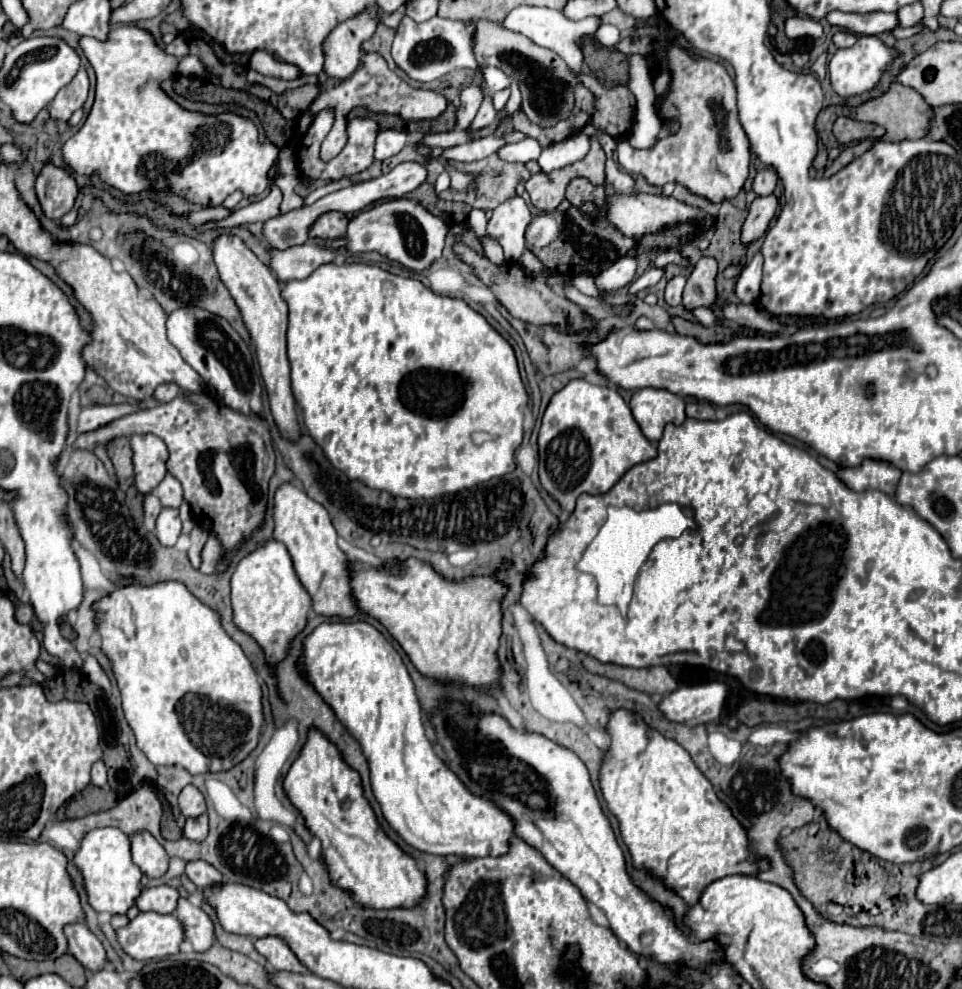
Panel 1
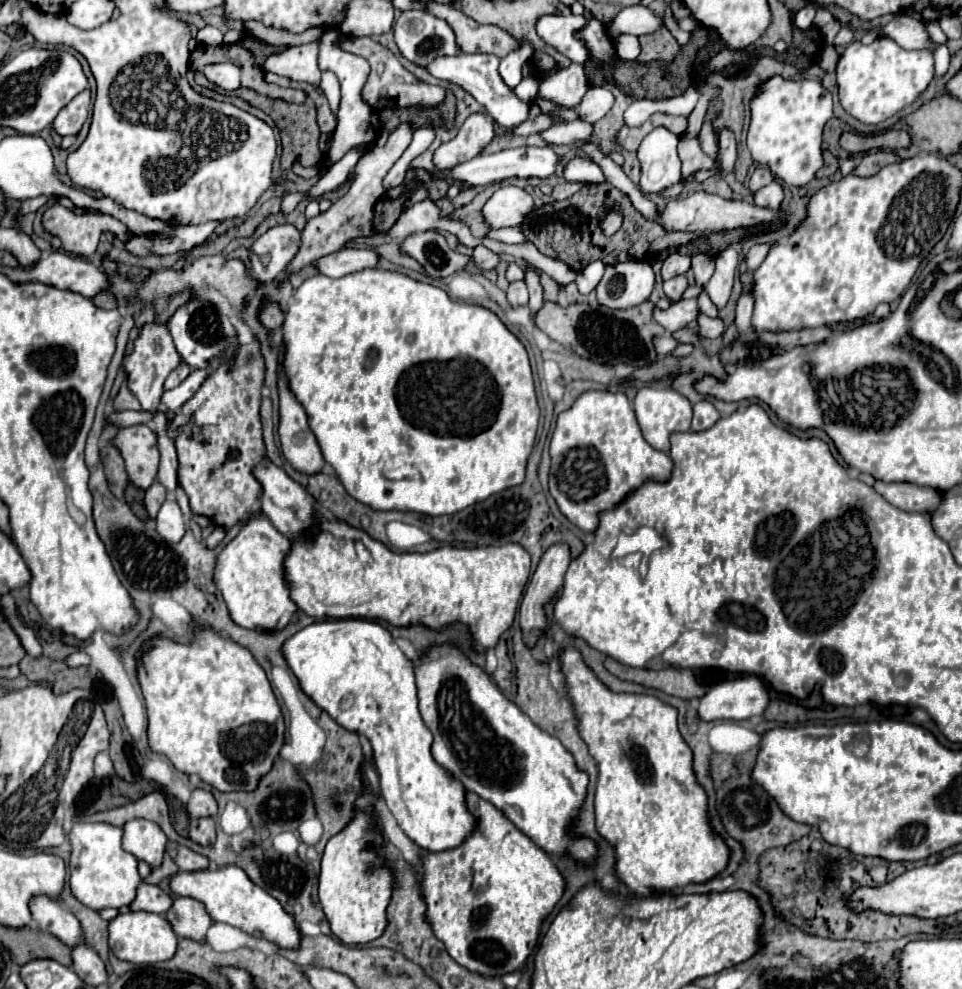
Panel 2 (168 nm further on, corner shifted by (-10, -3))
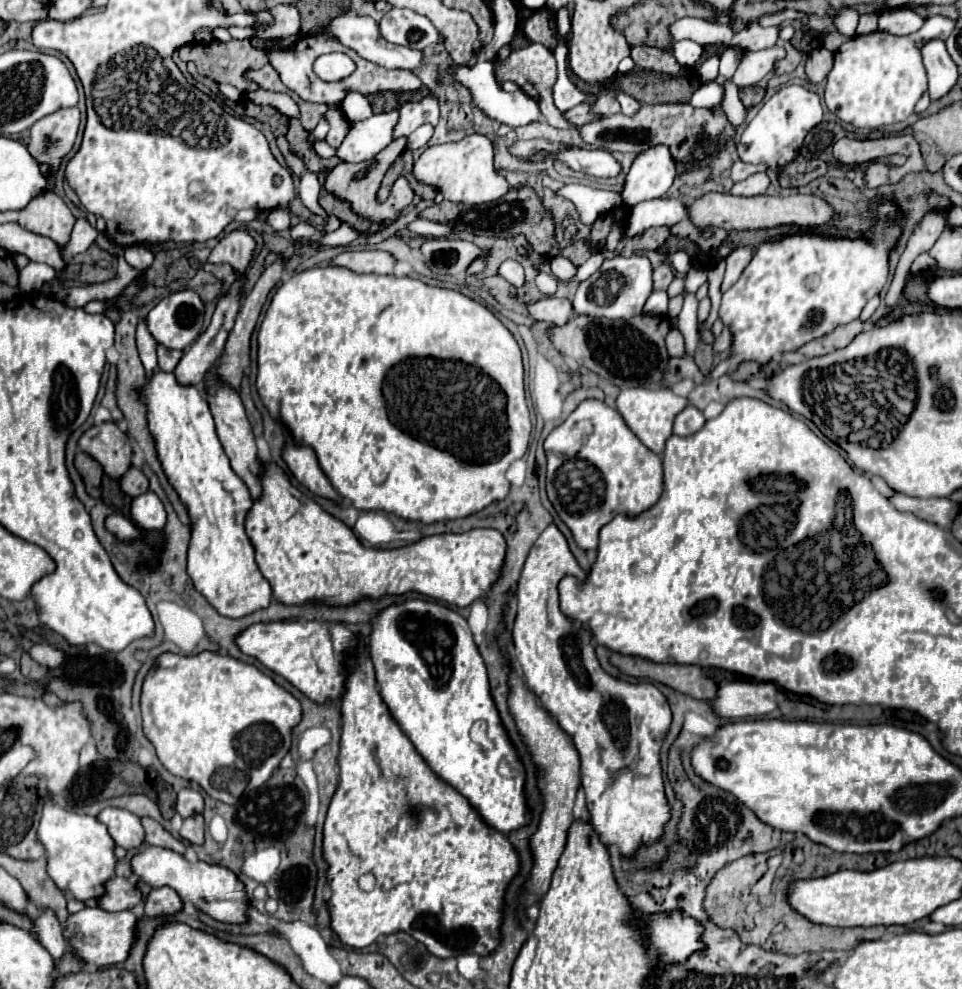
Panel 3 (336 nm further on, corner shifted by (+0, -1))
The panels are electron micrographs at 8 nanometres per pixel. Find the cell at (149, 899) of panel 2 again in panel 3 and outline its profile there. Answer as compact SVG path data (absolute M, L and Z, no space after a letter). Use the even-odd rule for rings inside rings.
M110 878L104 884L104 894L100 898L96 898L98 908L108 910L108 912L118 912L118 910L128 910L134 904L142 902L142 894L136 890L136 886L132 882L128 882L126 878Z

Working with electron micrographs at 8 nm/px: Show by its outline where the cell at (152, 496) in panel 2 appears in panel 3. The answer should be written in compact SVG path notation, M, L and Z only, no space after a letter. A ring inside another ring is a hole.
M130 468L122 478L120 478L120 488L128 494L128 496L140 496L142 492L148 490L148 480L142 474L142 470L138 468Z

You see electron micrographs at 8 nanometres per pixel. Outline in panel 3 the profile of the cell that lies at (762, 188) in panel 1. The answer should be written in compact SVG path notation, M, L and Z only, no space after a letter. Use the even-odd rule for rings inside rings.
M736 160L736 162L732 164L732 174L730 174L730 178L732 178L734 182L740 182L740 180L746 180L750 174L766 171L767 168L765 164L754 166L754 164L746 164L746 162L742 162L742 160Z

